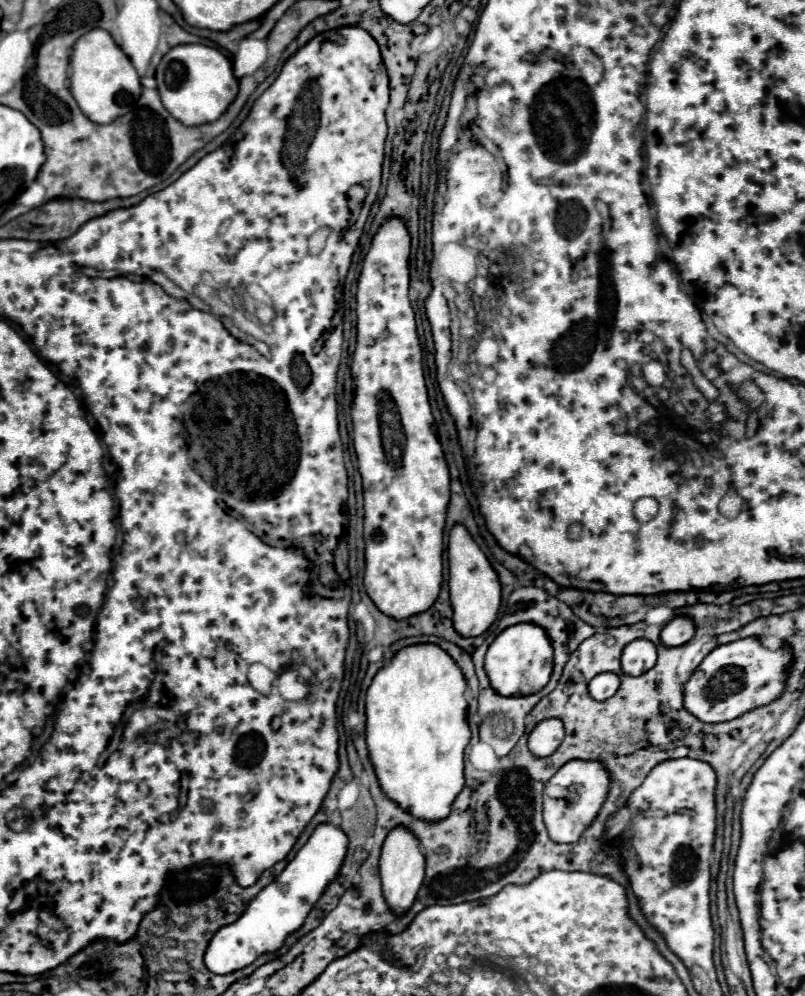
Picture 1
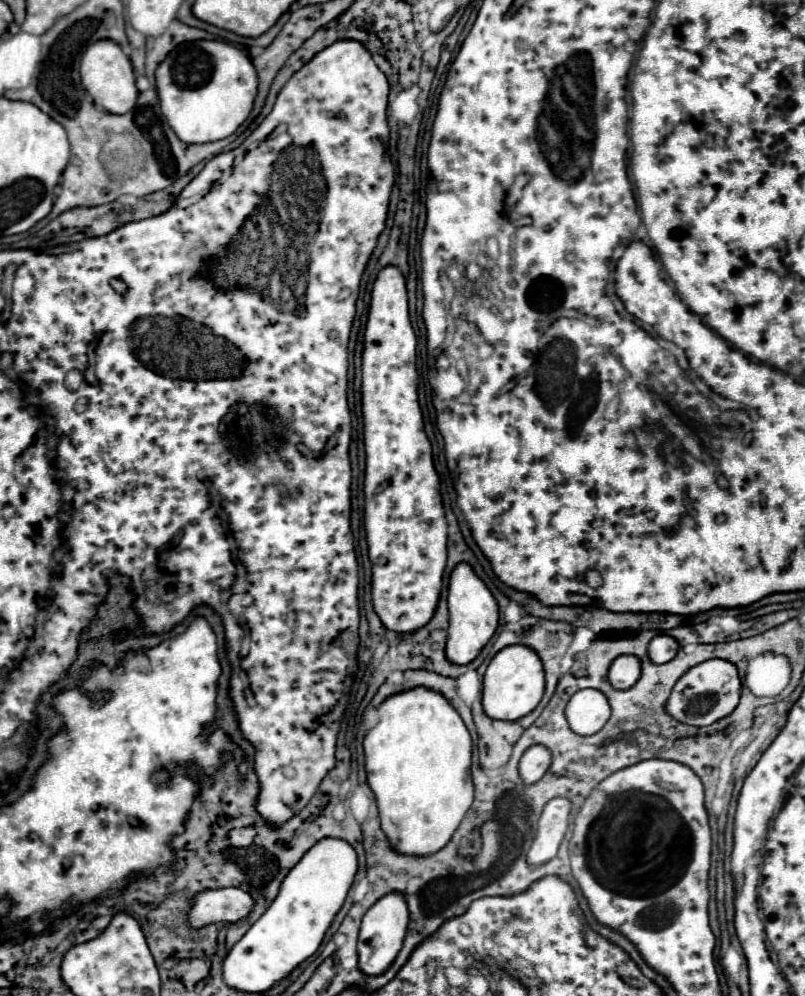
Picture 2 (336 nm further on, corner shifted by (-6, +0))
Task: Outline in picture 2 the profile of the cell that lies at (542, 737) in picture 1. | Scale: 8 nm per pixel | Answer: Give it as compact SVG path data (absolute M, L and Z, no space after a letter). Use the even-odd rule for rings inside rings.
M532 745L520 759L520 777L524 779L524 783L536 783L548 771L550 763L550 749L542 745Z

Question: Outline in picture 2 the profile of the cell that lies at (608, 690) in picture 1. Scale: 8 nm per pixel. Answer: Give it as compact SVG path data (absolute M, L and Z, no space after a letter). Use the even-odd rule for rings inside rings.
M580 689L566 705L566 719L570 729L578 735L592 735L600 731L610 719L610 705L602 691Z

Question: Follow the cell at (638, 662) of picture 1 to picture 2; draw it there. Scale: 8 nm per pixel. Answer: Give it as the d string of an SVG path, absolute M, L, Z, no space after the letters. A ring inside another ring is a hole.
M620 655L610 671L608 671L608 681L614 689L630 689L642 673L642 663L634 655Z

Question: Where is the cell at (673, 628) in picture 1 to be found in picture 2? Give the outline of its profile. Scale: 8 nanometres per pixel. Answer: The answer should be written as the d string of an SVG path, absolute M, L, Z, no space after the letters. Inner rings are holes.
M662 633L662 635L656 635L656 637L650 641L648 653L650 653L650 659L660 665L660 663L668 663L670 659L674 659L676 653L678 653L678 649L680 649L678 641L676 641L674 637Z

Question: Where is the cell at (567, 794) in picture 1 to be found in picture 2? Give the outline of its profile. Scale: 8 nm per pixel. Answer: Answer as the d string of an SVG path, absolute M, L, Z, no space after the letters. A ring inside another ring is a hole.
M556 797L546 803L540 821L538 821L538 835L528 851L528 863L538 867L552 857L556 857L558 847L568 831L572 803L566 797Z

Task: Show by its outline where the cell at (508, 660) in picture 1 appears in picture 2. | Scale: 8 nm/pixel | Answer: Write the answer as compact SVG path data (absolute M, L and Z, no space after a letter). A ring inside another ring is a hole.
M510 645L494 655L484 675L484 711L492 719L520 719L528 715L544 695L544 667L538 653L526 645Z

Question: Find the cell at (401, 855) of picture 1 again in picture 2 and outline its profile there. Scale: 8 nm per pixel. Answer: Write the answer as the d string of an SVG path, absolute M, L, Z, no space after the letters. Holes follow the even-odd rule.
M388 893L382 899L378 899L364 915L360 937L358 937L358 959L360 967L366 975L378 975L390 967L390 963L396 959L398 951L402 949L406 927L410 921L410 911L404 895L400 893Z

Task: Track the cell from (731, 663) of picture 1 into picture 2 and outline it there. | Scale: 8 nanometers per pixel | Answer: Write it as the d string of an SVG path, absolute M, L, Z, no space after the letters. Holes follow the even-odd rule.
M708 659L704 663L688 669L672 689L672 695L666 703L666 711L686 725L712 725L718 719L728 717L740 703L742 681L734 663L726 659Z

